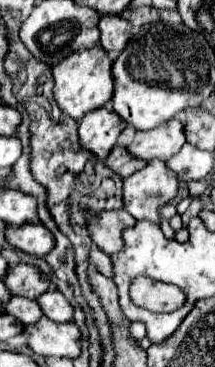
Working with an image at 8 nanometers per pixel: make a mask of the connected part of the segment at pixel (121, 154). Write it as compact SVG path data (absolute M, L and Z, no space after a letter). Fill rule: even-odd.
M114 147L110 151L110 155L106 157L106 165L122 177L128 177L128 175L140 171L142 167L146 167L144 159L134 159L132 155L128 155L126 147Z

